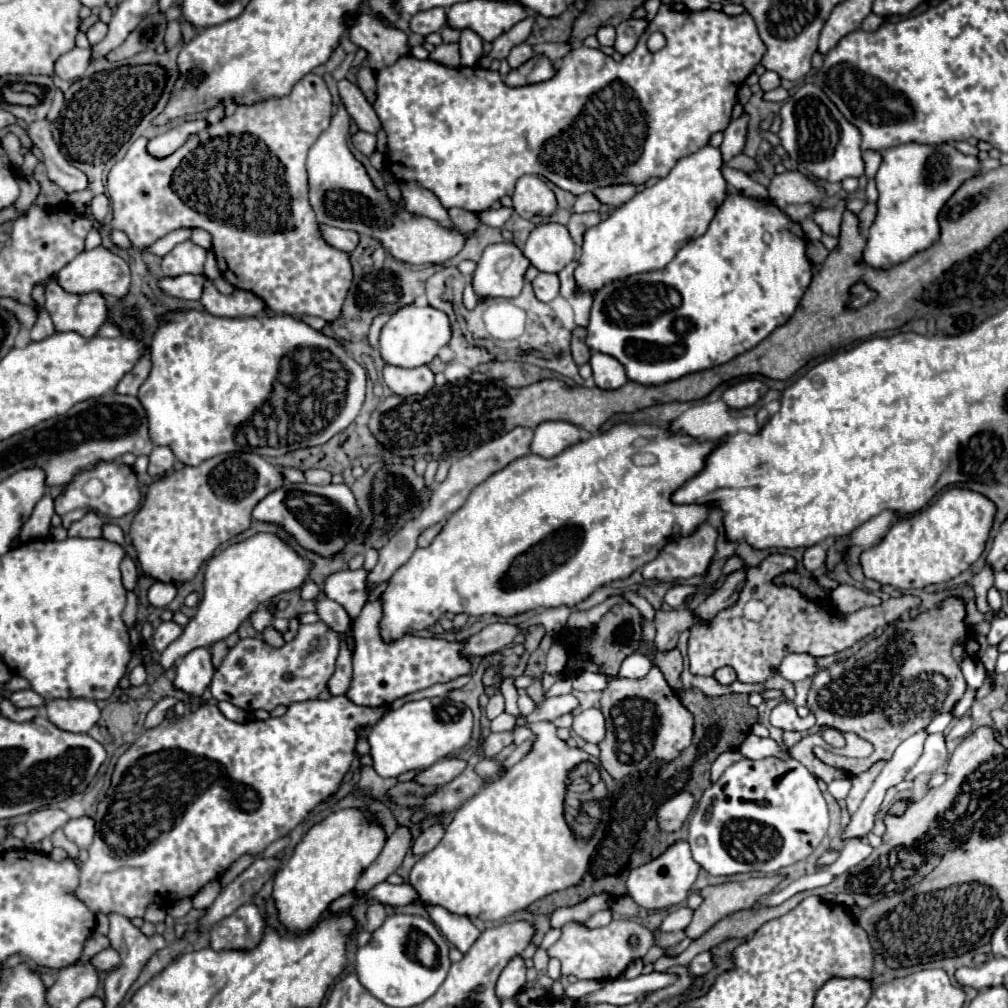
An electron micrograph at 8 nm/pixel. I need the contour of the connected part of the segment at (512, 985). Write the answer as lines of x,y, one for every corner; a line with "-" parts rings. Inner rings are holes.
512,958
508,966
502,970
498,984
496,984
496,994
500,1000
510,1000
518,996
518,992
526,986
526,966
522,958

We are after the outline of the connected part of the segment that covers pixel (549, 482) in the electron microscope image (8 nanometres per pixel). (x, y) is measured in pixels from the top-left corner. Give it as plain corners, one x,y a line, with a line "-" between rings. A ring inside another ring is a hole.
618,424
614,428
610,428
604,434
592,436
586,442
574,444
572,448
566,448
562,454
554,456
554,458
542,458
536,454
528,454
522,456
518,460
514,460
512,464
508,464
506,468
502,468
500,472
494,472
488,480
484,480
484,484
476,486
472,490
472,494
468,496
468,502
458,508
442,526
442,530
436,534
436,538
430,542
428,548
416,548
414,554
408,558
406,564
402,564
396,574
390,578
386,590
380,594
382,600
382,618
380,618
380,636
384,642
394,642
406,634
414,634
418,630
426,630
432,624
436,624
446,612
452,614
468,614
468,616
484,616
484,614
496,614
502,618
508,616
516,616
522,612
530,612
530,610
538,610
538,608
558,608
558,606
576,606
582,600
586,600
596,588
610,584
614,580
626,578
630,576
636,568
640,568
644,562
654,560
660,552
660,548
664,548
666,540
670,540
674,534
676,536
686,536
688,532
694,532
710,514
710,508
704,506
676,506
670,504
670,494
680,488
680,484
684,484
686,480
690,480
692,476
696,476
696,472
700,472
700,468
704,468
704,456
708,456
708,452
716,446
716,442
696,442
690,436
672,436
668,426
650,426
650,424
642,424
642,426
630,426
630,424
-
634,454
652,454
656,456
656,462
650,466
640,466
634,464
632,456

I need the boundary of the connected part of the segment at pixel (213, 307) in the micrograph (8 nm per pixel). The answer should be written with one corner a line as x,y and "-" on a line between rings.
208,278
204,282
204,292
202,292
200,302
206,308
206,312
210,312
214,316
228,316
228,318
234,318
238,314
258,316
264,310
264,302
256,294
246,292
246,290
236,290
236,292
224,296
216,290
214,282

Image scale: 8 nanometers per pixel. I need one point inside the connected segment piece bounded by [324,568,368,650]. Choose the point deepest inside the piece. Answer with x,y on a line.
348,587

